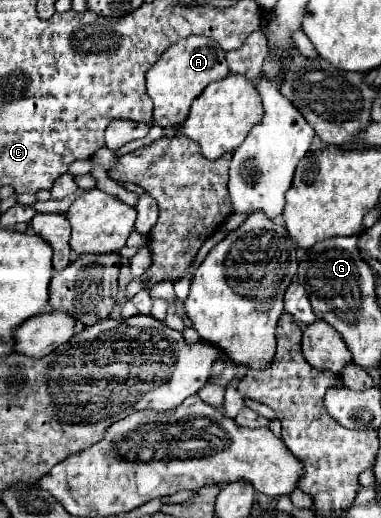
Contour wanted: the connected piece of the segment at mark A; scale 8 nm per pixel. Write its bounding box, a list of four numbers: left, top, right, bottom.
[146,37,228,127]

